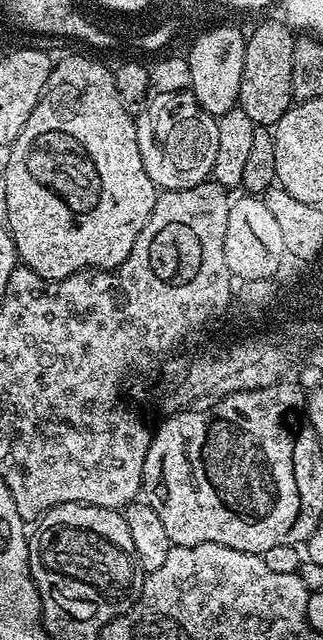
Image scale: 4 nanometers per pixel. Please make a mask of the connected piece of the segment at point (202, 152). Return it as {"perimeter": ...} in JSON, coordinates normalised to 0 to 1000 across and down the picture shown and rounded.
{"perimeter":[[[573,92],[502,94],[464,113],[464,147],[421,188],[427,233],[467,284],[502,297],[641,286],[681,228],[675,189],[628,172],[588,139],[588,102]]]}

